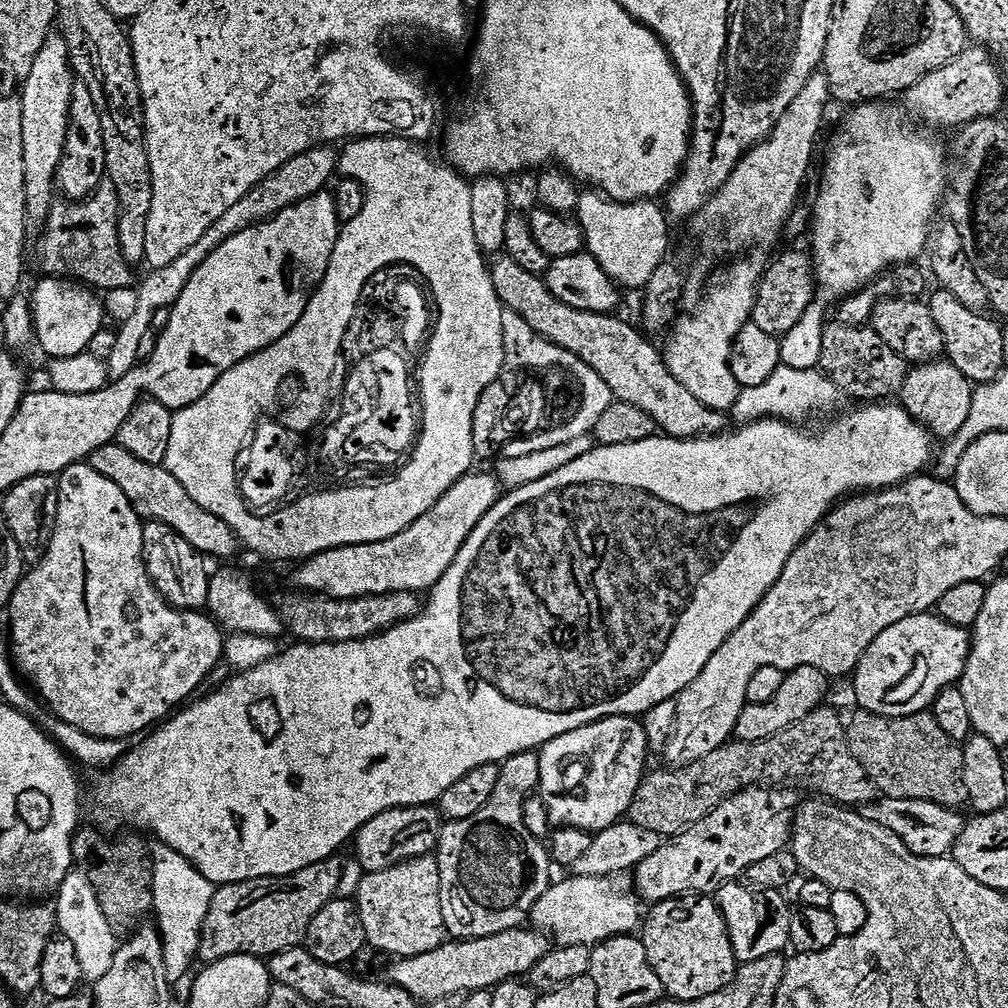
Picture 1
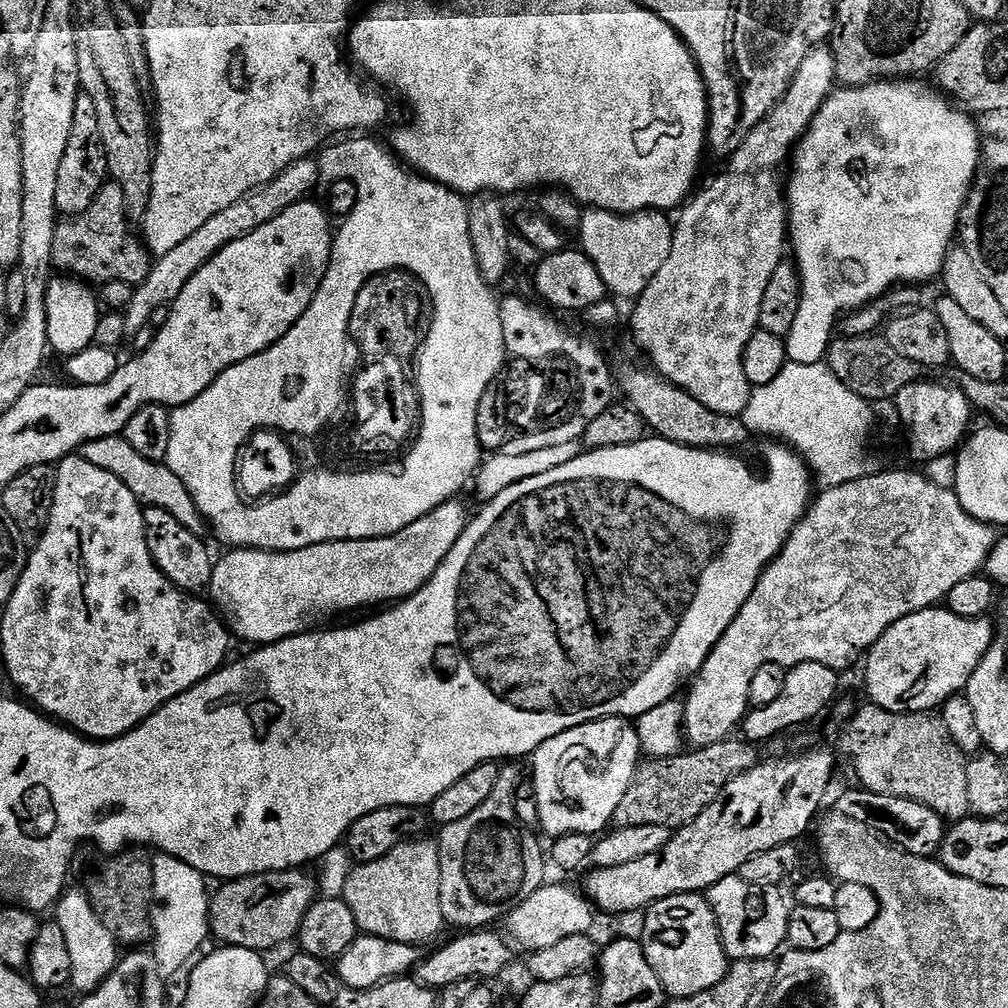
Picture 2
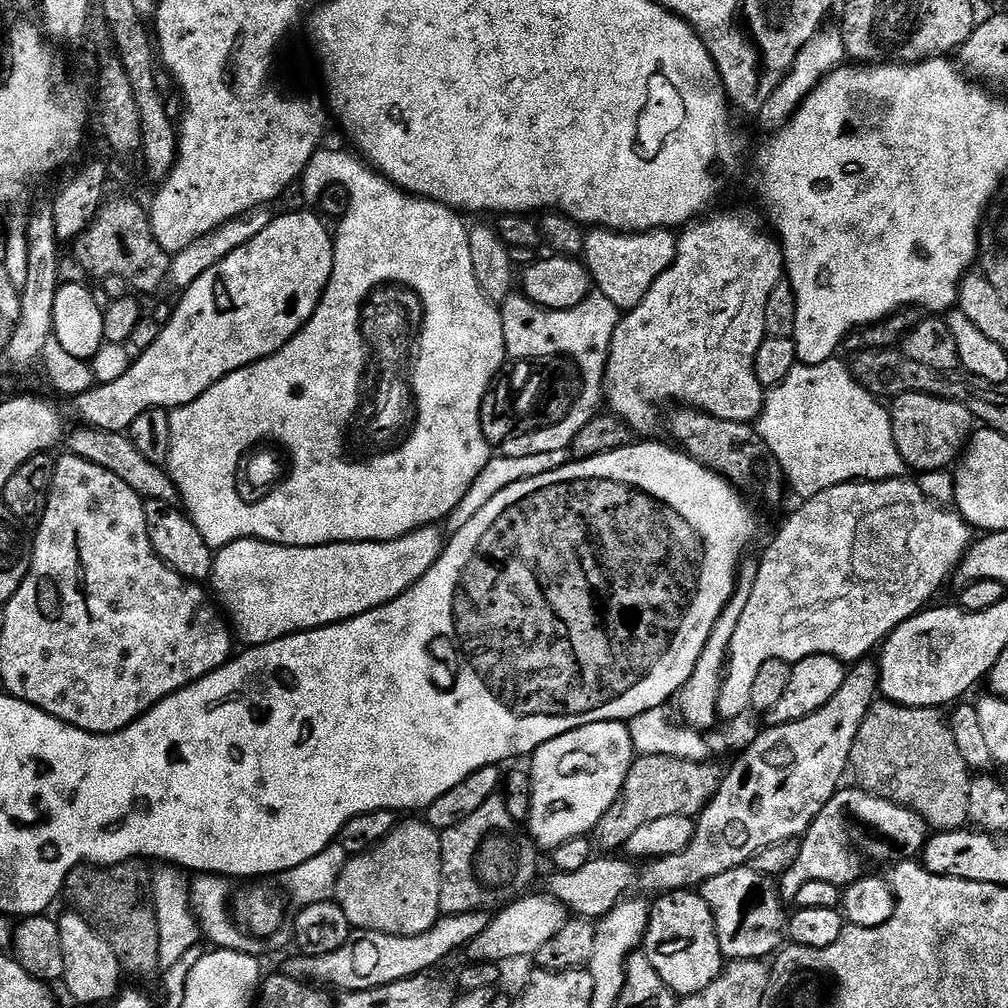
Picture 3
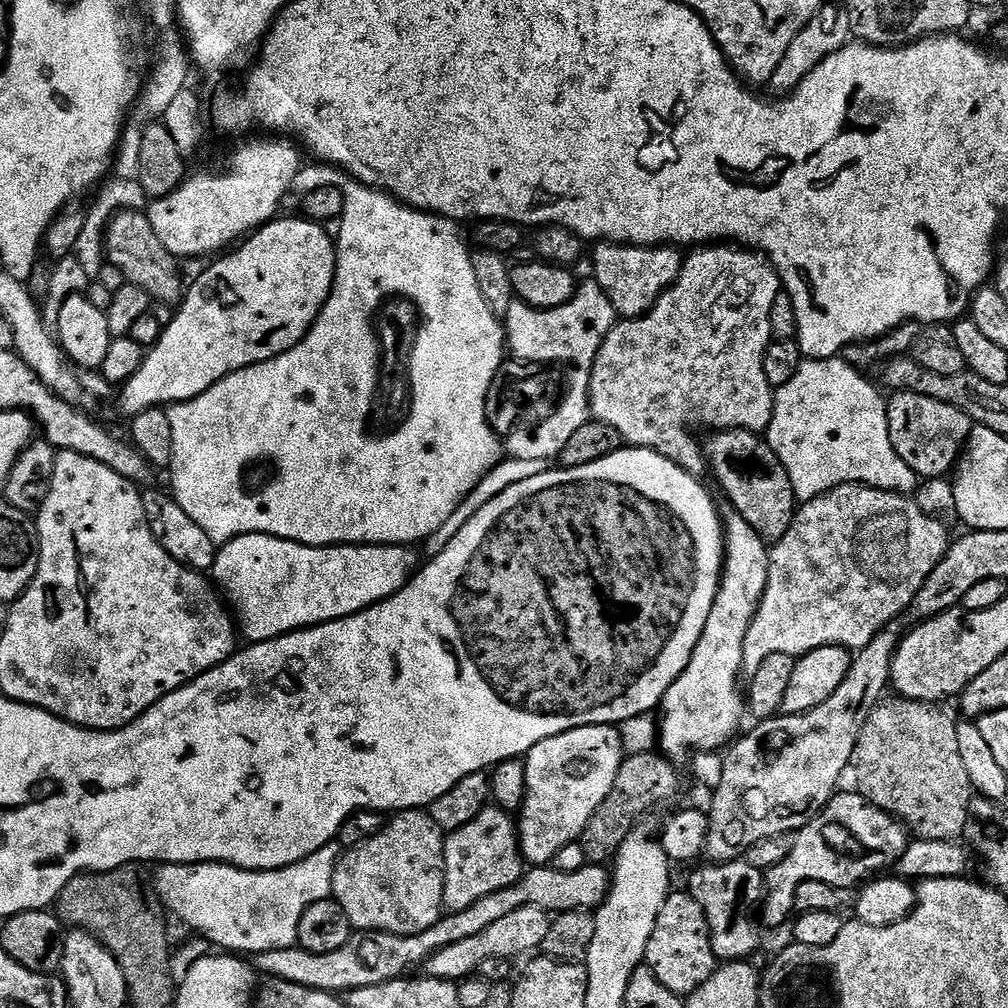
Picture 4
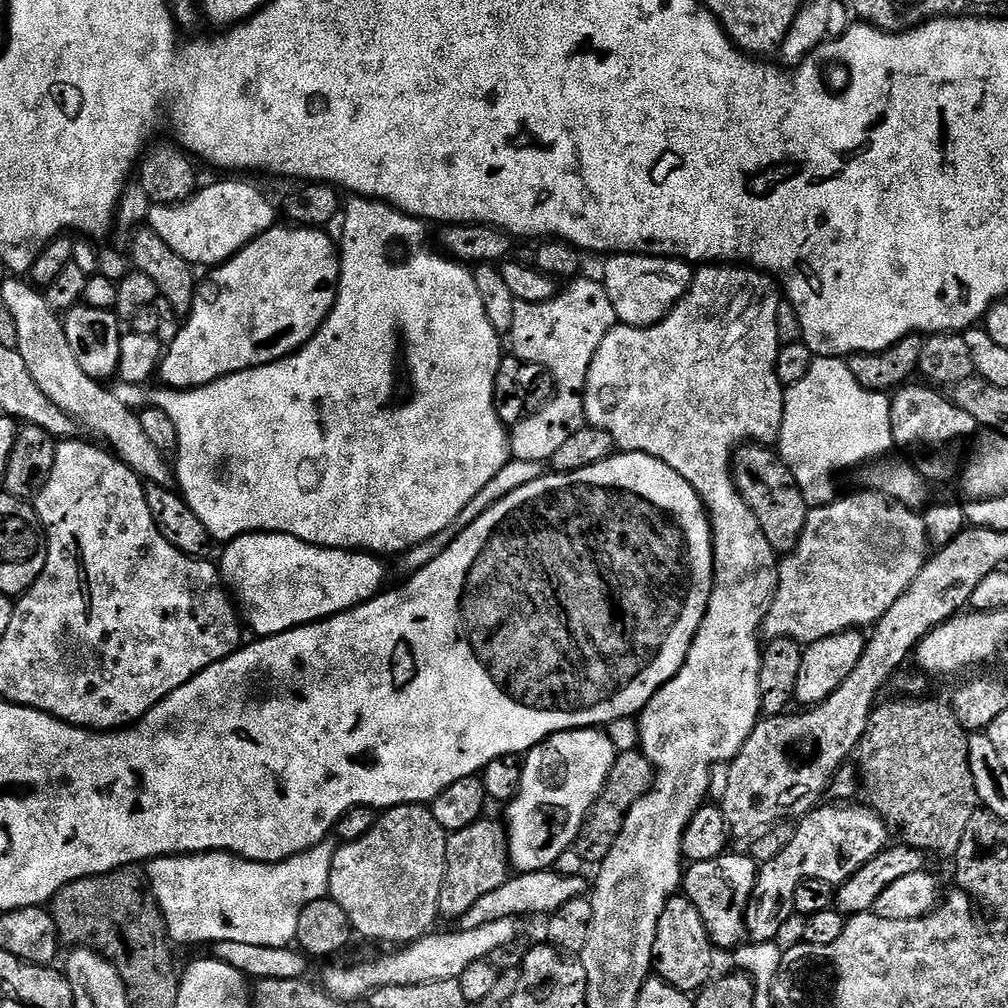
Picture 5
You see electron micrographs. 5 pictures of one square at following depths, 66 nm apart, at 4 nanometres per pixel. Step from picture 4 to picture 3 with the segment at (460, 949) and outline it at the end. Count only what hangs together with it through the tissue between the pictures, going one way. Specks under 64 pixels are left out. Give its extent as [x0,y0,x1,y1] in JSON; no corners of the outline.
[468,894,570,963]

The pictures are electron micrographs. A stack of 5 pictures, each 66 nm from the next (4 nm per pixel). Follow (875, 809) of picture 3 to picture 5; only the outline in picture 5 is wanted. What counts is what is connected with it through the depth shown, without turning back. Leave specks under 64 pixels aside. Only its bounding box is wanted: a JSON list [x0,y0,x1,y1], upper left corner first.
[744,806,890,944]

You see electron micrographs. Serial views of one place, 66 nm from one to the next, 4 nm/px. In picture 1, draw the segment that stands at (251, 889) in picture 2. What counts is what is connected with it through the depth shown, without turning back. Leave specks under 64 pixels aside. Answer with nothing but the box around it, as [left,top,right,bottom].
[199,859,340,965]

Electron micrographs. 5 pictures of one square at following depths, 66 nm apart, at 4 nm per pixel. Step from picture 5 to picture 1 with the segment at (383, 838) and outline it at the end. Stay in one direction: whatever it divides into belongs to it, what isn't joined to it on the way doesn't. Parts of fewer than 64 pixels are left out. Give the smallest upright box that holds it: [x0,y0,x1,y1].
[354,855,448,958]

